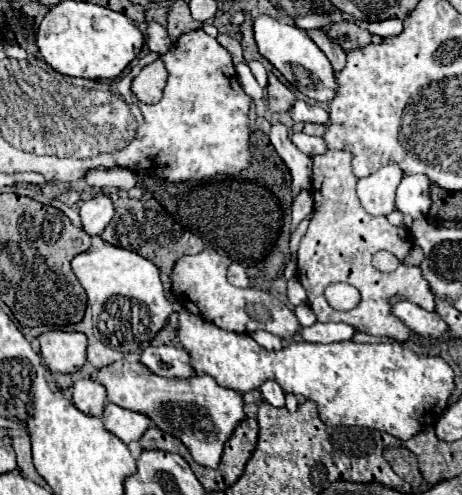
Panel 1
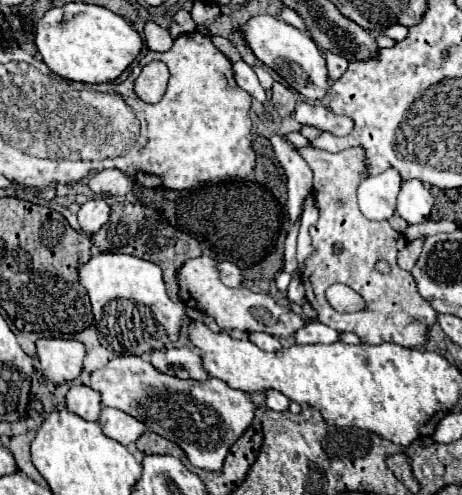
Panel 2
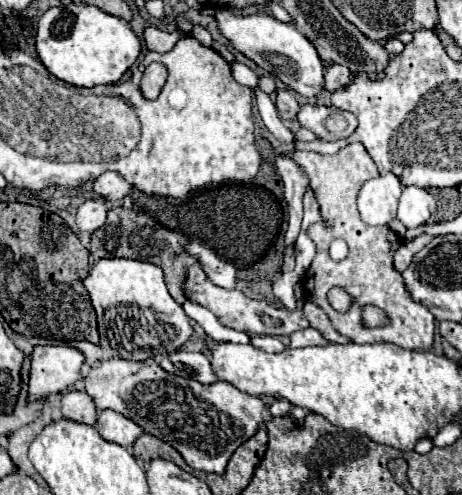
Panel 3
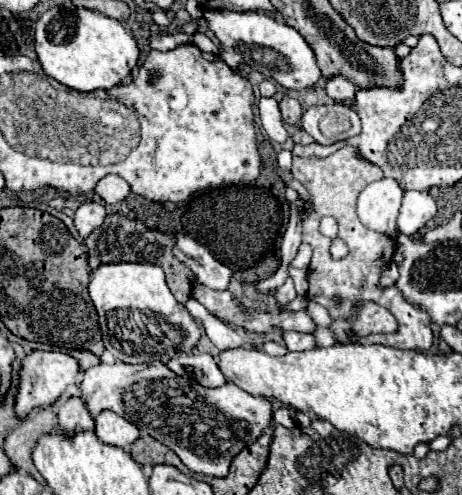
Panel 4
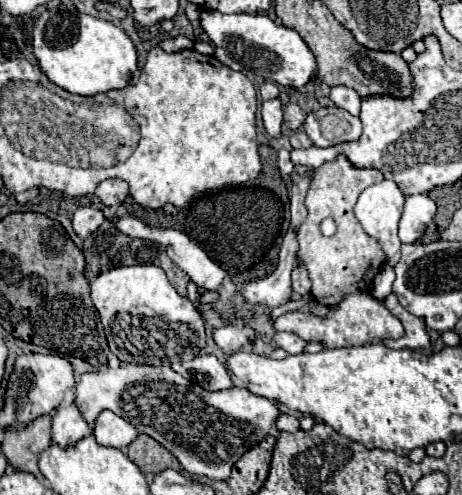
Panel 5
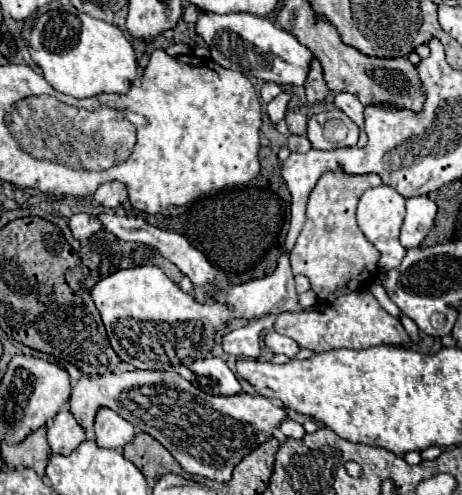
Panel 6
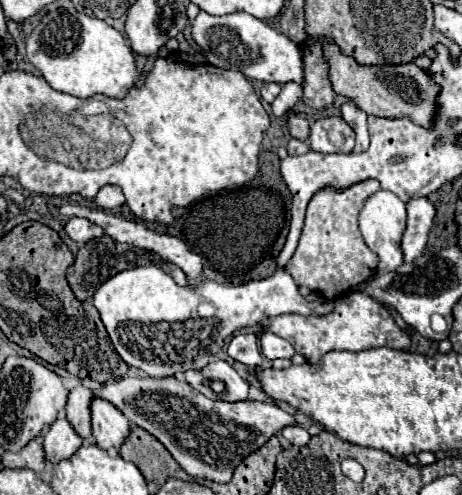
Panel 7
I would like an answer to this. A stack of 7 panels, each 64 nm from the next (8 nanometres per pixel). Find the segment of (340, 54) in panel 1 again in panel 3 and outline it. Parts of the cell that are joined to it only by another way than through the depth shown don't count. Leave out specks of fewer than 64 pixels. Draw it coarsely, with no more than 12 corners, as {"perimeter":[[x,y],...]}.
{"perimeter":[[340,64],[324,70],[324,88],[338,92],[350,84],[348,68]]}

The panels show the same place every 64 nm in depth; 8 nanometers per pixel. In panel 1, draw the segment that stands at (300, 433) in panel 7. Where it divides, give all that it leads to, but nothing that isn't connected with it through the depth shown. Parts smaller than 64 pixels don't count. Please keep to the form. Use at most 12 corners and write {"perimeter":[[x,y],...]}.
{"perimeter":[[274,382],[262,384],[264,400],[274,408],[286,404],[282,388]]}

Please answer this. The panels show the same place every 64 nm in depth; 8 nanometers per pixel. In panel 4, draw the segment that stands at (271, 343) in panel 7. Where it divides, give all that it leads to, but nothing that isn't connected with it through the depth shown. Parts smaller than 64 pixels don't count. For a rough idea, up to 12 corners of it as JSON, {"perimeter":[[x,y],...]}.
{"perimeter":[[284,332],[284,344],[290,352],[314,348],[312,334]]}

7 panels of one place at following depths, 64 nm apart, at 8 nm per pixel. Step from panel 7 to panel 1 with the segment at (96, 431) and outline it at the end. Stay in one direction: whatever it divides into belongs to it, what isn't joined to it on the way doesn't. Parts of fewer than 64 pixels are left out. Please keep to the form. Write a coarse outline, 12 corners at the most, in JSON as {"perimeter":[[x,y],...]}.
{"perimeter":[[106,404],[104,428],[124,444],[140,440],[146,416]]}

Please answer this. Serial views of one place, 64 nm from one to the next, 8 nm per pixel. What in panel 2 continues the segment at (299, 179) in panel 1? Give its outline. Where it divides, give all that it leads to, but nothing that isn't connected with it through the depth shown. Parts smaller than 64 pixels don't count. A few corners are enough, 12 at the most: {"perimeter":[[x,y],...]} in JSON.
{"perimeter":[[272,136],[286,174],[292,226],[312,192],[312,170],[286,138]]}

